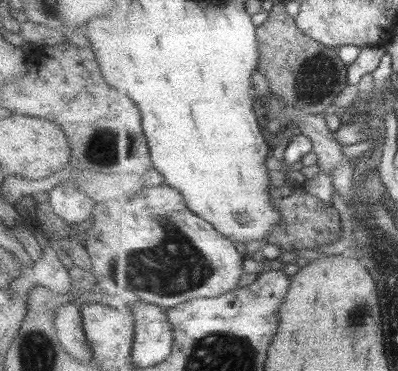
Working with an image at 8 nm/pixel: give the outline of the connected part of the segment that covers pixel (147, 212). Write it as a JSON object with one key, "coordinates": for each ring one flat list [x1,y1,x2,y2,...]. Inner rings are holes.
{"coordinates":[[170,185,146,188,143,195,110,199,98,204,90,223,85,248,97,279,97,295,110,301,131,298,161,305,167,309,202,297,220,297,238,289,244,275,244,260,234,241,205,218,189,209,184,195]]}

